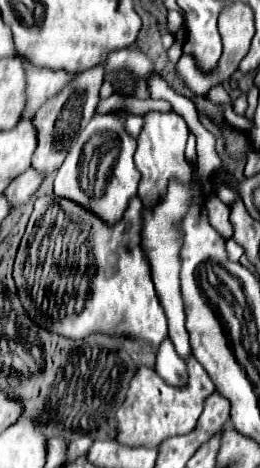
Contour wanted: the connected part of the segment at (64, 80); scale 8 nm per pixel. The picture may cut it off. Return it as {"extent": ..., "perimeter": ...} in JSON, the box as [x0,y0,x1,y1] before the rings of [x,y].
{"extent":[21,65,75,119],"perimeter":[[[27,65],[27,107],[21,119],[31,119],[49,97],[57,95],[75,77],[75,73],[53,73],[53,69],[33,69],[33,65]]]}

